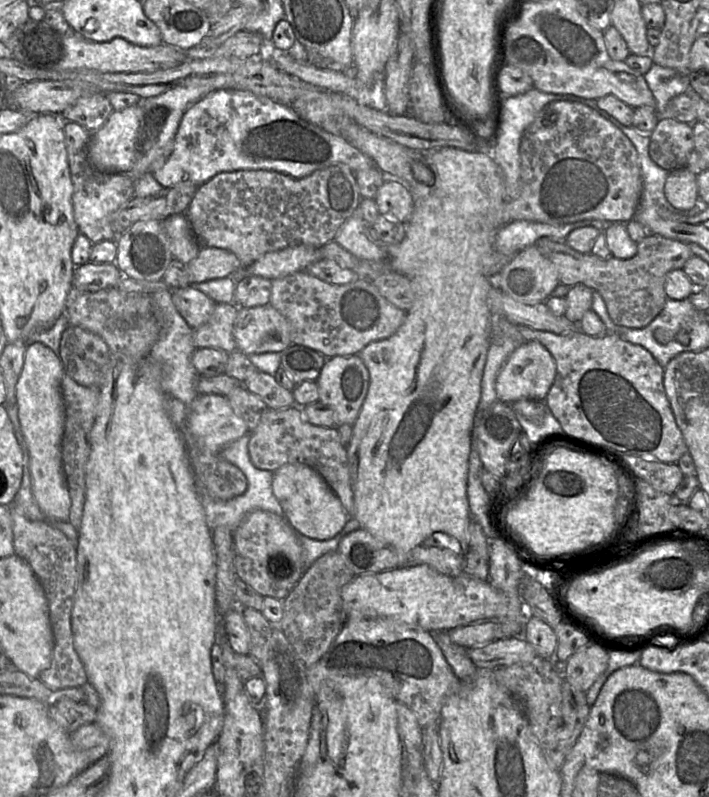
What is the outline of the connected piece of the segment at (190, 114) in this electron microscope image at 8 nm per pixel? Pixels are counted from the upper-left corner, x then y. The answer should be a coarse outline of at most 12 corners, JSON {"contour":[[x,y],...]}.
{"contour":[[217,90],[185,112],[164,188],[222,172],[375,166],[288,105]]}

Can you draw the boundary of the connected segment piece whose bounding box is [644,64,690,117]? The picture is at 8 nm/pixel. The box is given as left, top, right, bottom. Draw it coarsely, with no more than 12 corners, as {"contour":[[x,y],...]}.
{"contour":[[657,64],[644,78],[655,112],[666,117],[671,98],[688,93],[687,74]]}

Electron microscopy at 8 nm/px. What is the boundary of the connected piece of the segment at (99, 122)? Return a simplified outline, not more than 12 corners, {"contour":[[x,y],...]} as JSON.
{"contour":[[106,94],[79,98],[59,116],[90,132],[114,112]]}

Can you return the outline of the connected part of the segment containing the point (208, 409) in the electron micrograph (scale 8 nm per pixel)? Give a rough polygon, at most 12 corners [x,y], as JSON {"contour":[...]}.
{"contour":[[227,397],[188,407],[188,458],[203,505],[248,488],[221,452],[250,432]]}

